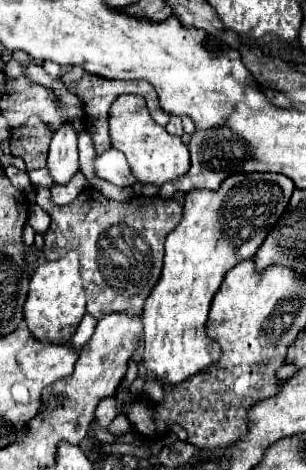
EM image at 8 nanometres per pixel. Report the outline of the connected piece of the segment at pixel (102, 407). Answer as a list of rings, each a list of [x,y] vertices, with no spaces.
[[[107,397],[103,399],[99,405],[97,405],[97,411],[95,411],[95,419],[97,419],[97,425],[99,427],[109,427],[109,423],[117,417],[117,405],[115,405],[115,399],[113,397]]]

